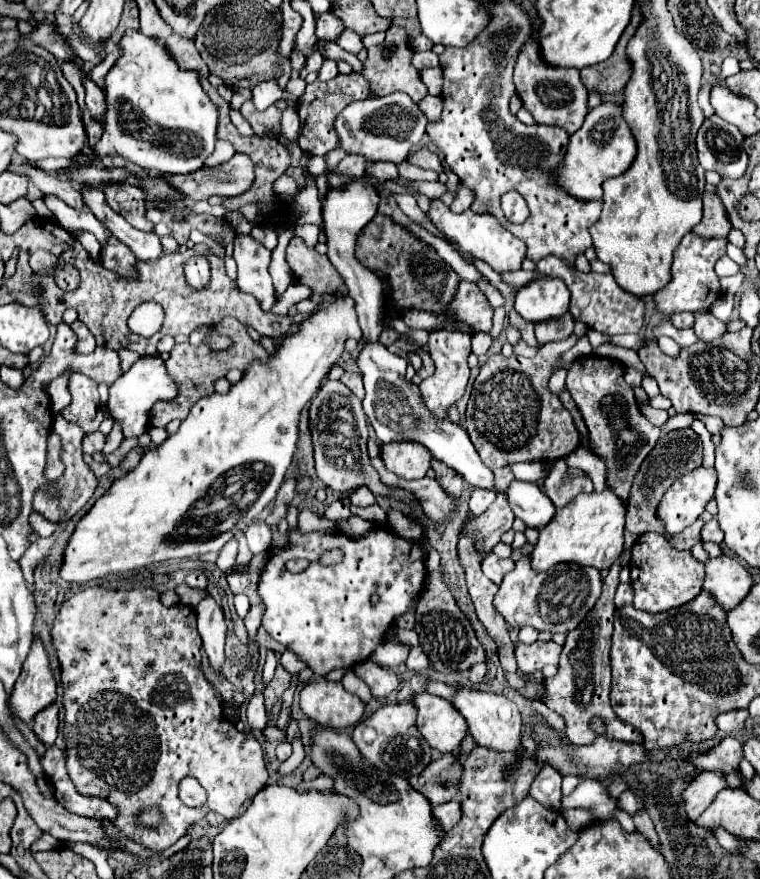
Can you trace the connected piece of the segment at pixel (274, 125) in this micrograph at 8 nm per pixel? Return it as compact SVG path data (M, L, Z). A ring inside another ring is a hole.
M246 101L240 107L240 113L252 125L252 129L254 129L256 135L260 135L260 137L262 135L272 135L274 139L282 137L282 129L280 129L282 113L276 107L268 107L266 111L256 111L254 105L252 105L252 101Z

